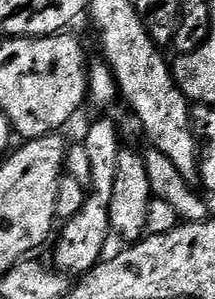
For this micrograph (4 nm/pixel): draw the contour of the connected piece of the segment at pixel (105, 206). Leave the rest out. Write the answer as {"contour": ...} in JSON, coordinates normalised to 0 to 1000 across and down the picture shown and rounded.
{"contour":[[[460,398],[377,465],[395,512],[414,512],[414,552],[433,562],[423,609],[405,639],[395,686],[377,686],[377,712],[358,726],[307,736],[288,749],[293,776],[251,803],[256,880],[279,910],[381,926],[456,886],[484,863],[479,836],[498,826],[498,786],[521,783],[507,739],[507,672],[526,672],[526,619],[544,609],[544,525],[563,502],[553,438],[516,398]]]}

